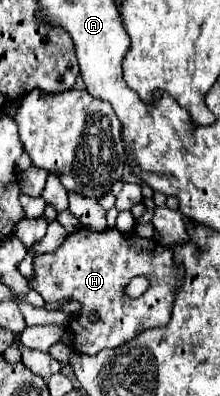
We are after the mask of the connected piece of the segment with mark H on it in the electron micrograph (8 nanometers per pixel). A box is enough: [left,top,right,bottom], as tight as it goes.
[30,228,182,356]

